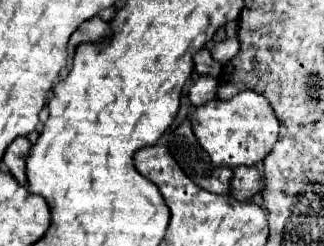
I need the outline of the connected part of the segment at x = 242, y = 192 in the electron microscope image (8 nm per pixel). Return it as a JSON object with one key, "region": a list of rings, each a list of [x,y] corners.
{"region":[[[240,166],[234,170],[230,180],[230,196],[234,196],[236,200],[250,200],[260,190],[262,182],[254,166]]]}

